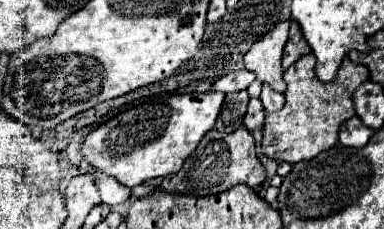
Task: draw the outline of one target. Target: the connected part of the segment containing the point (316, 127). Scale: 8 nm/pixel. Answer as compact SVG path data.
M306 54L284 72L284 82L288 86L284 92L286 104L282 110L268 114L262 126L262 152L268 158L288 164L314 158L338 142L340 124L356 114L352 94L362 82L368 80L368 68L344 58L336 78L332 82L320 82L314 74L314 64L314 54Z

